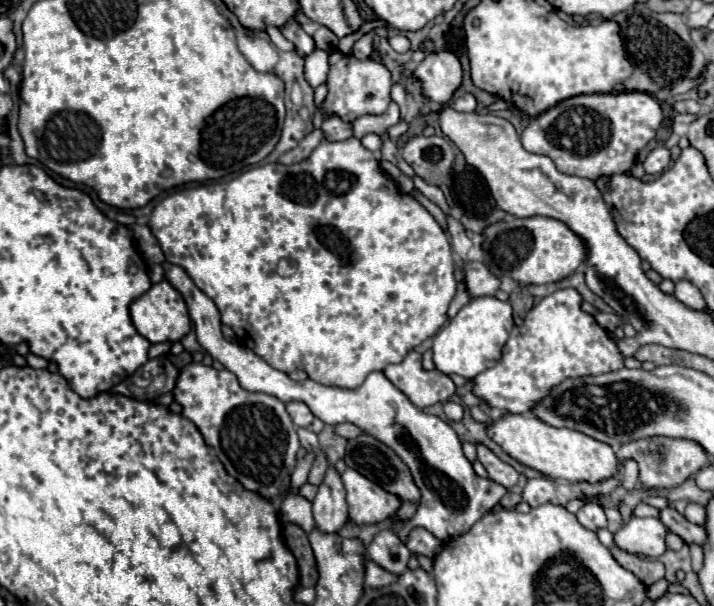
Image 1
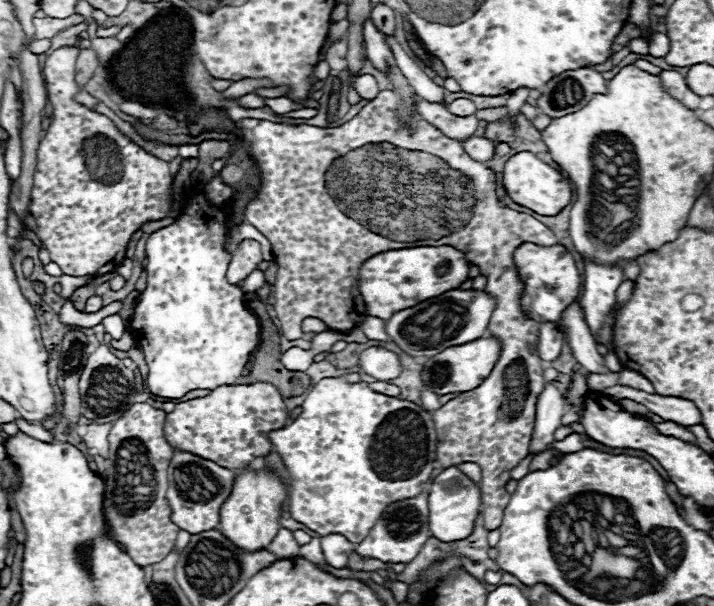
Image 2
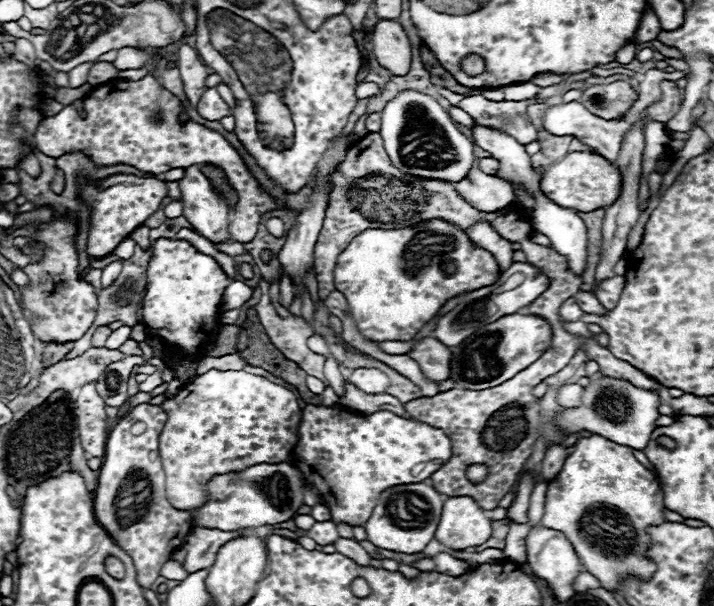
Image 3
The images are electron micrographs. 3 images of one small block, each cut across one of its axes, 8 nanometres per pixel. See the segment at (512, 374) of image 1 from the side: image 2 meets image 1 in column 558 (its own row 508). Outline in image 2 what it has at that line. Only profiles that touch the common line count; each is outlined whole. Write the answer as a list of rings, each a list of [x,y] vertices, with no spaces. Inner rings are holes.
[[[324,378],[314,384],[302,402],[302,414],[292,424],[272,430],[270,440],[288,472],[292,518],[320,536],[340,532],[354,544],[368,536],[388,504],[418,496],[436,462],[436,430],[430,412],[414,402],[372,392],[366,382],[348,384],[340,378]]]

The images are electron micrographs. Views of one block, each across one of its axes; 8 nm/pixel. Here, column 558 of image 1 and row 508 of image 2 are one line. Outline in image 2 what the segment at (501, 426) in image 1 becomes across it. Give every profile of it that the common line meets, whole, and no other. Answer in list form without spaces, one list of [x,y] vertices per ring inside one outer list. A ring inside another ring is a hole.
[[[456,466],[444,470],[432,484],[428,496],[428,510],[430,510],[430,532],[434,538],[442,542],[456,542],[464,540],[472,534],[476,516],[480,514],[480,488],[476,482],[466,478]]]

